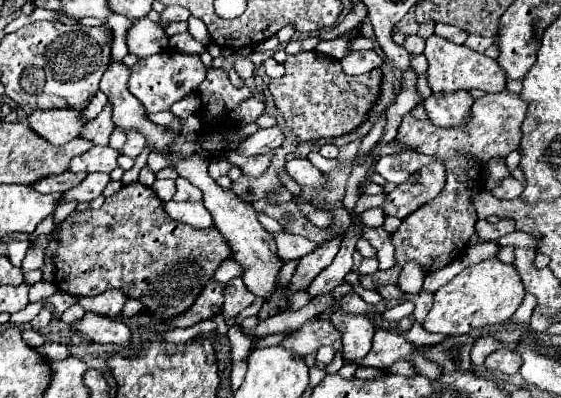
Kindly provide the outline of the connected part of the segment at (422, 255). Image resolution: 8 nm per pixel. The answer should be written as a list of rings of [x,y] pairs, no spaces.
[[[502,91],[496,95],[486,93],[484,97],[474,99],[472,111],[460,127],[442,129],[434,127],[430,119],[416,119],[414,115],[404,115],[394,143],[422,155],[444,159],[446,185],[442,193],[438,193],[438,197],[402,219],[402,225],[392,235],[392,243],[396,247],[396,267],[360,277],[360,283],[366,289],[376,289],[388,283],[396,285],[400,267],[408,259],[418,261],[428,273],[434,273],[446,267],[450,259],[456,259],[464,251],[468,239],[474,235],[474,223],[478,221],[476,209],[474,205],[466,203],[466,197],[474,197],[478,193],[478,187],[484,187],[484,167],[490,159],[506,159],[508,153],[520,147],[520,125],[526,117],[526,109],[528,103],[520,99],[520,95]]]

